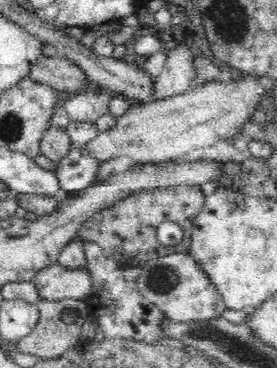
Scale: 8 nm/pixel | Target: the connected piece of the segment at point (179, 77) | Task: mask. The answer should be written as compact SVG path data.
M186 40L178 42L174 48L166 50L167 62L156 79L156 99L168 99L191 90L196 85L198 67L196 56L191 52Z

